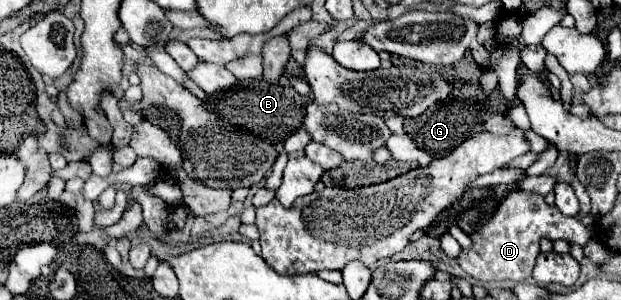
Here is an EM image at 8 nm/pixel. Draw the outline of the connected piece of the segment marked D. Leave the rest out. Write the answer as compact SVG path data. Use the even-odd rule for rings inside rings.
M514 191L510 193L494 213L494 217L482 225L480 231L472 235L474 247L468 251L462 251L458 257L460 267L480 281L524 281L532 275L534 261L540 253L540 239L566 239L572 243L578 243L584 247L592 235L588 227L584 227L574 217L562 215L556 207L546 205L542 195L528 193L528 191Z

